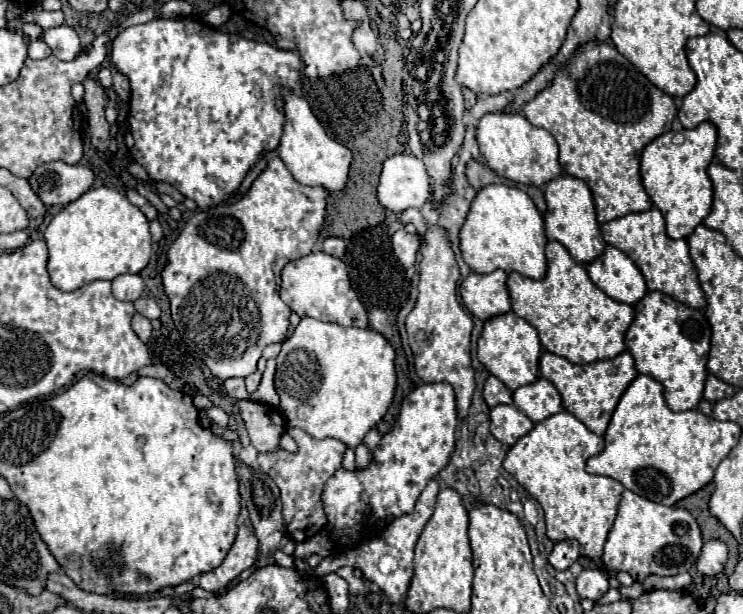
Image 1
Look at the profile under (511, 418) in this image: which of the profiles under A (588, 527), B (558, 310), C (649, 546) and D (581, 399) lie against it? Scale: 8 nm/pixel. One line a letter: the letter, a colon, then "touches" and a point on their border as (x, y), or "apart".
A: touches (522, 436)
B: apart
C: apart
D: apart

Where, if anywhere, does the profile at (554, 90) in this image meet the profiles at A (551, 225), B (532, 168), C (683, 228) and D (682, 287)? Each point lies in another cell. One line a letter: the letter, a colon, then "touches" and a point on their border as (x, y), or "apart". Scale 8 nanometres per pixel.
A: touches (589, 190)
B: touches (550, 133)
C: touches (639, 164)
D: touches (626, 214)

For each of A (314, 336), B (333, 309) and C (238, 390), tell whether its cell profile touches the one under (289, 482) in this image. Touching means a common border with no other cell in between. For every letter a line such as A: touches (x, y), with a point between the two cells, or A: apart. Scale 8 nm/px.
A: touches (318, 438)
B: apart
C: apart

